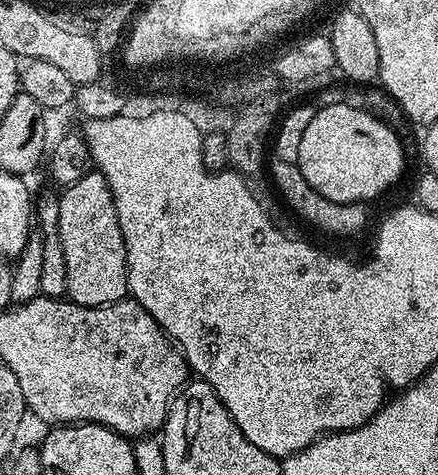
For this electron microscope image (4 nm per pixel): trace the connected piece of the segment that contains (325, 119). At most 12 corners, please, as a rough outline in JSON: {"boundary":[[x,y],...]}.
{"boundary":[[340,100],[315,109],[296,161],[328,200],[373,203],[402,142]]}

